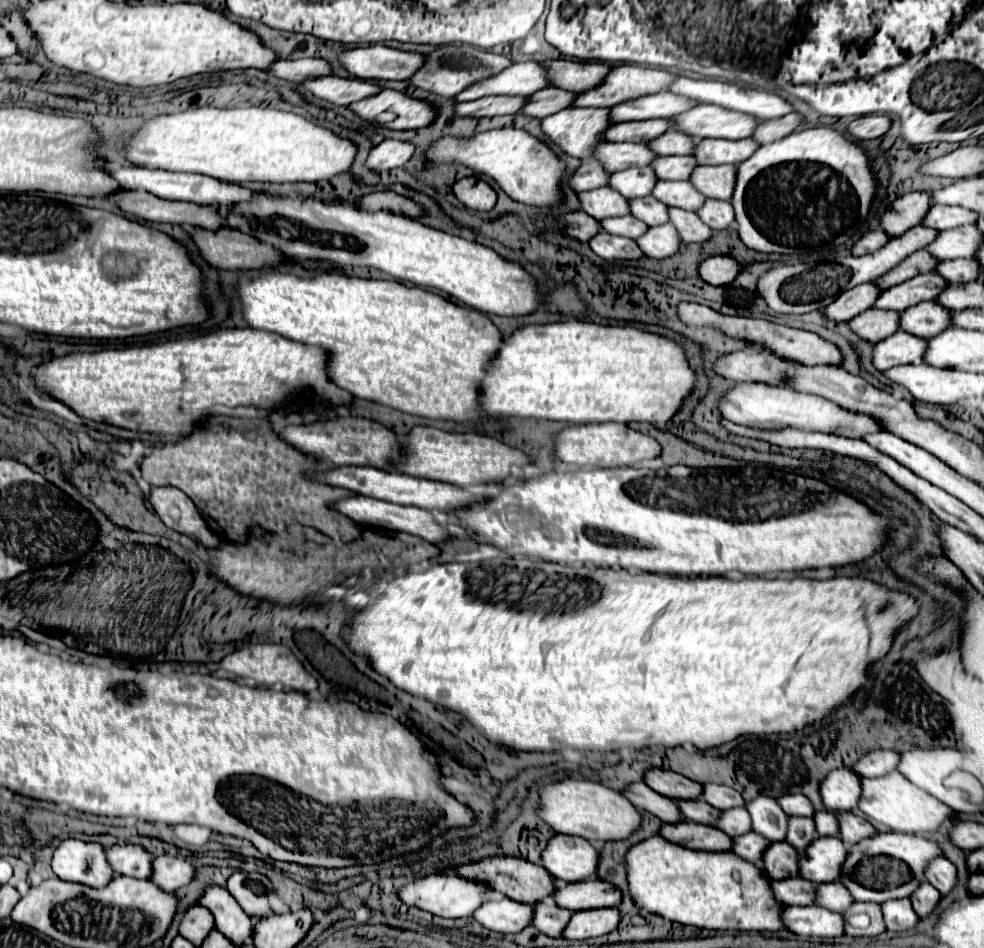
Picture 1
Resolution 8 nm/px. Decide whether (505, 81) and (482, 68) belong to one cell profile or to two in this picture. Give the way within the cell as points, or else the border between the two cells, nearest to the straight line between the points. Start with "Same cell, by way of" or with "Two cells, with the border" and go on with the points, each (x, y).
Two cells, with the border (454, 97), (461, 91), (467, 90), (474, 84), (491, 77), (491, 75), (500, 74), (501, 71), (506, 70), (513, 63)

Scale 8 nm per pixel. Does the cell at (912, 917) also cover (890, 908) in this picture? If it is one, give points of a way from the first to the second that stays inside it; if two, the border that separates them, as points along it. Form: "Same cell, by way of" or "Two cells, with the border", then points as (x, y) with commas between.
Same cell, by way of (901, 913)

